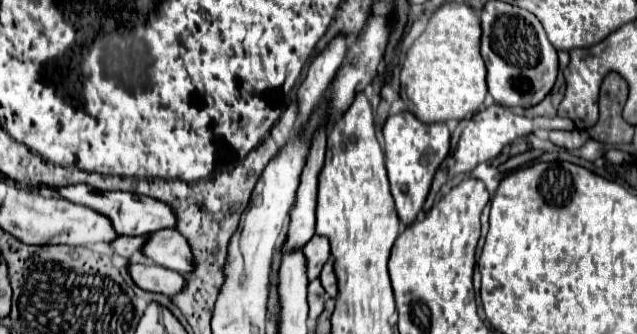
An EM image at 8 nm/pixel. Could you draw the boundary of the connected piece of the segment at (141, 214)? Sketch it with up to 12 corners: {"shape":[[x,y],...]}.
{"shape":[[62,186],[68,202],[106,214],[118,234],[176,228],[176,212],[132,192]]}

